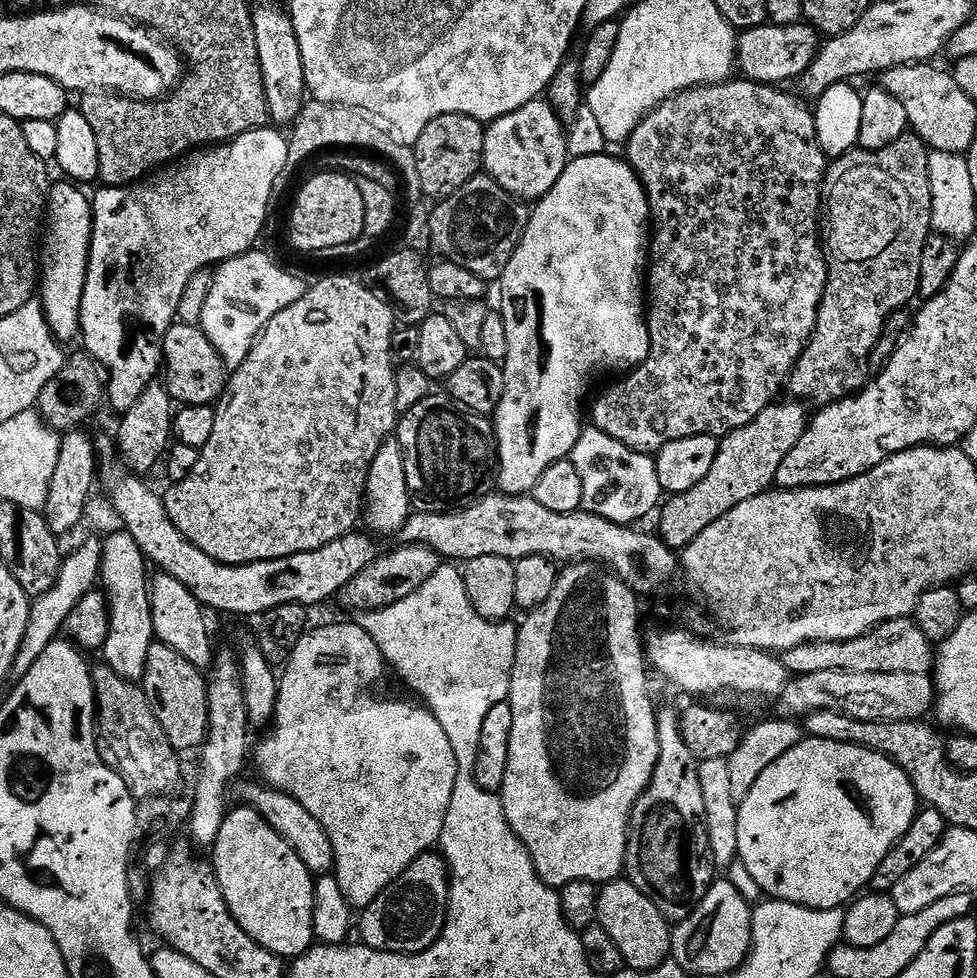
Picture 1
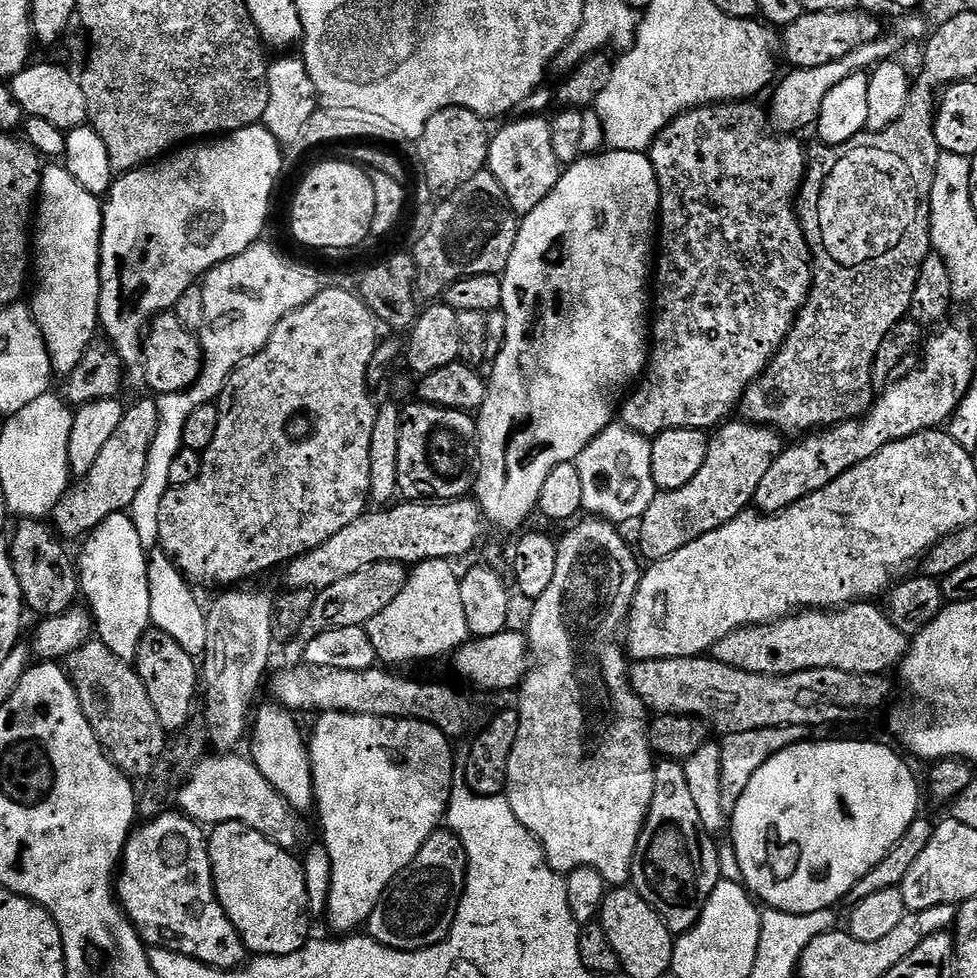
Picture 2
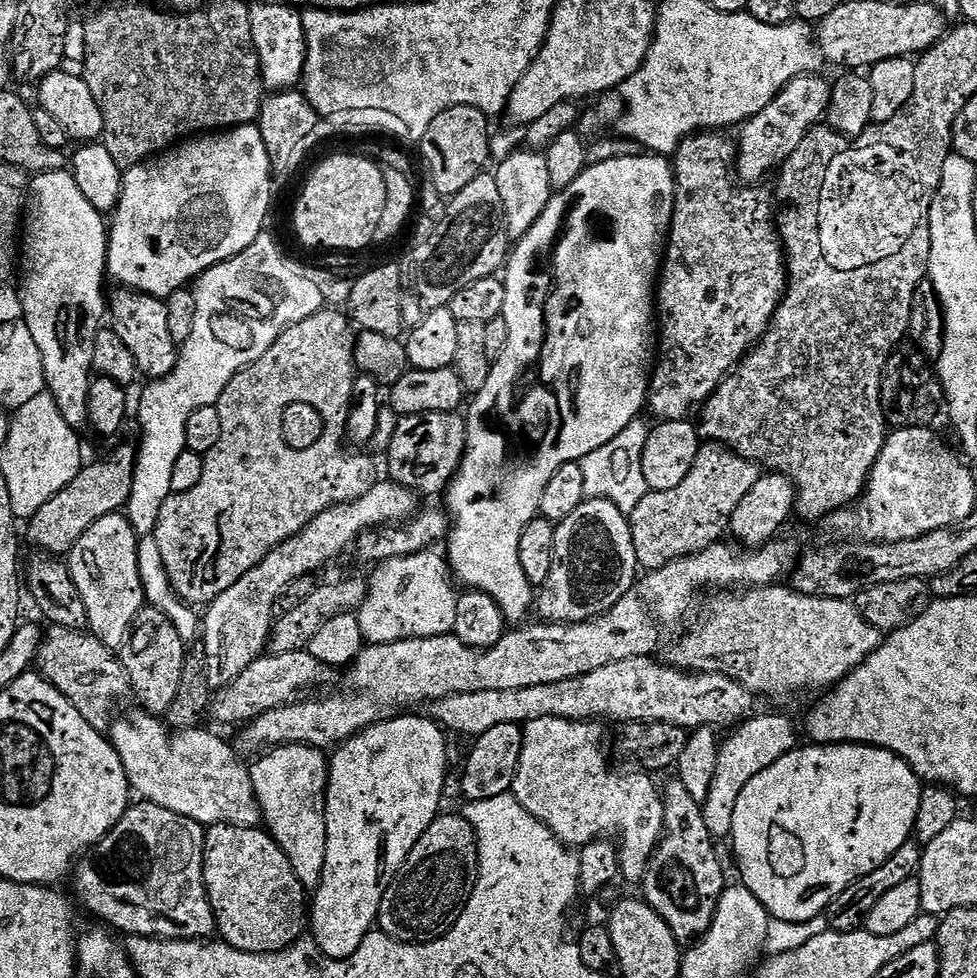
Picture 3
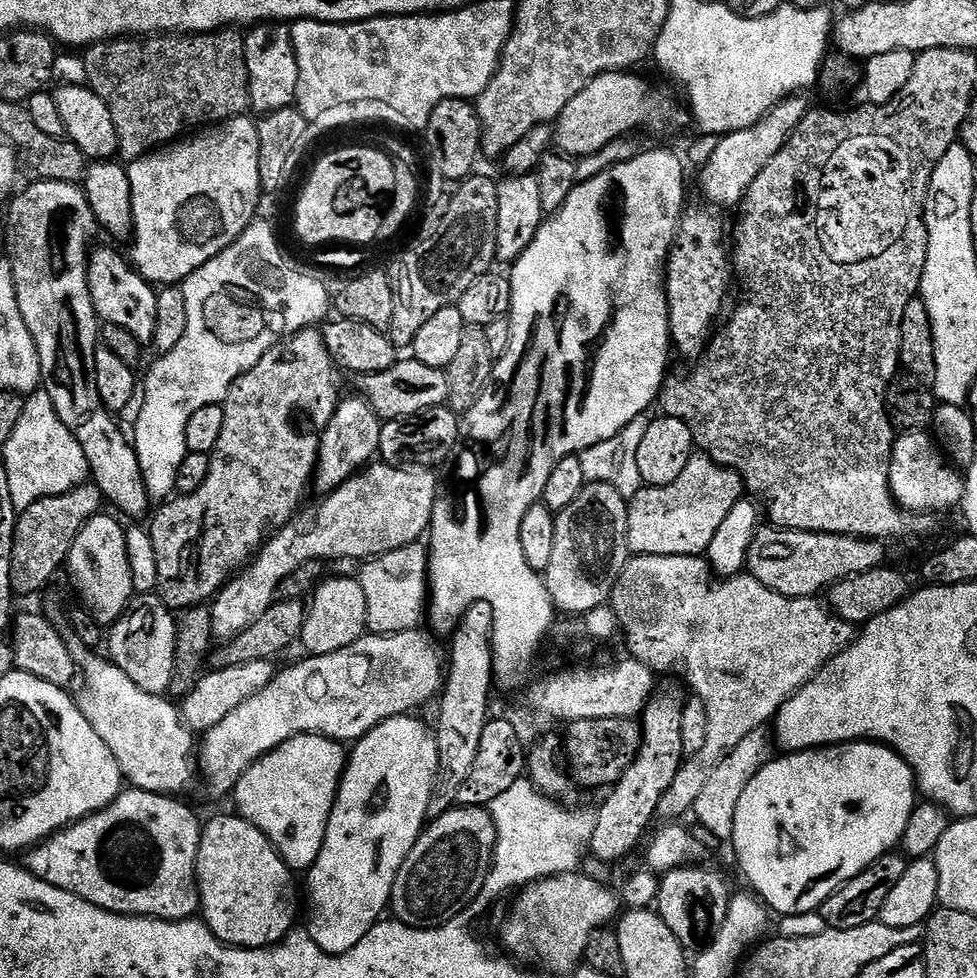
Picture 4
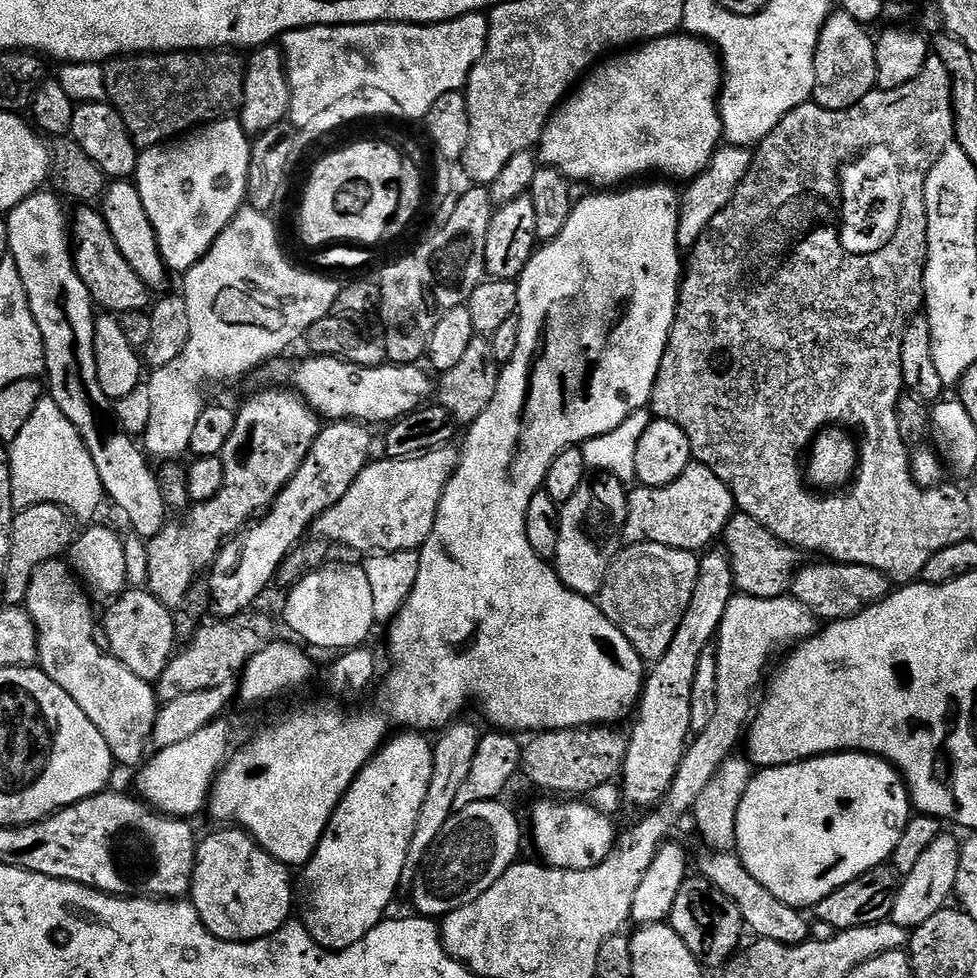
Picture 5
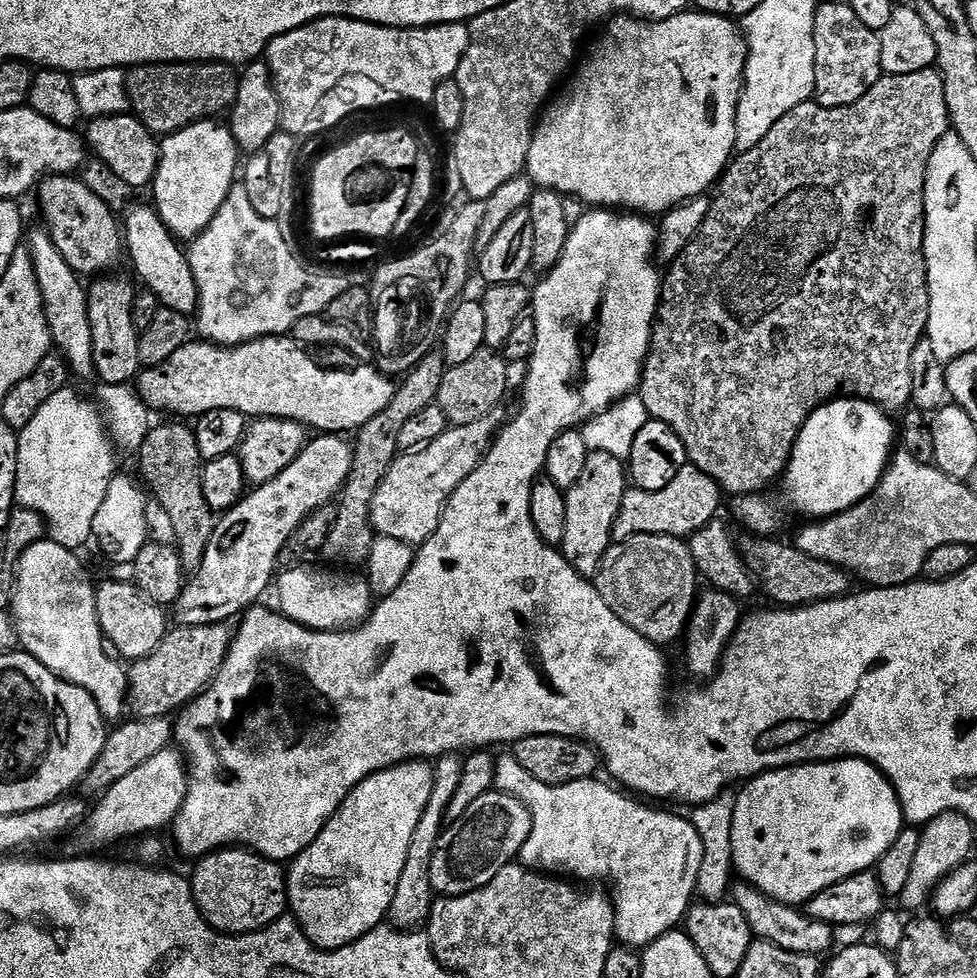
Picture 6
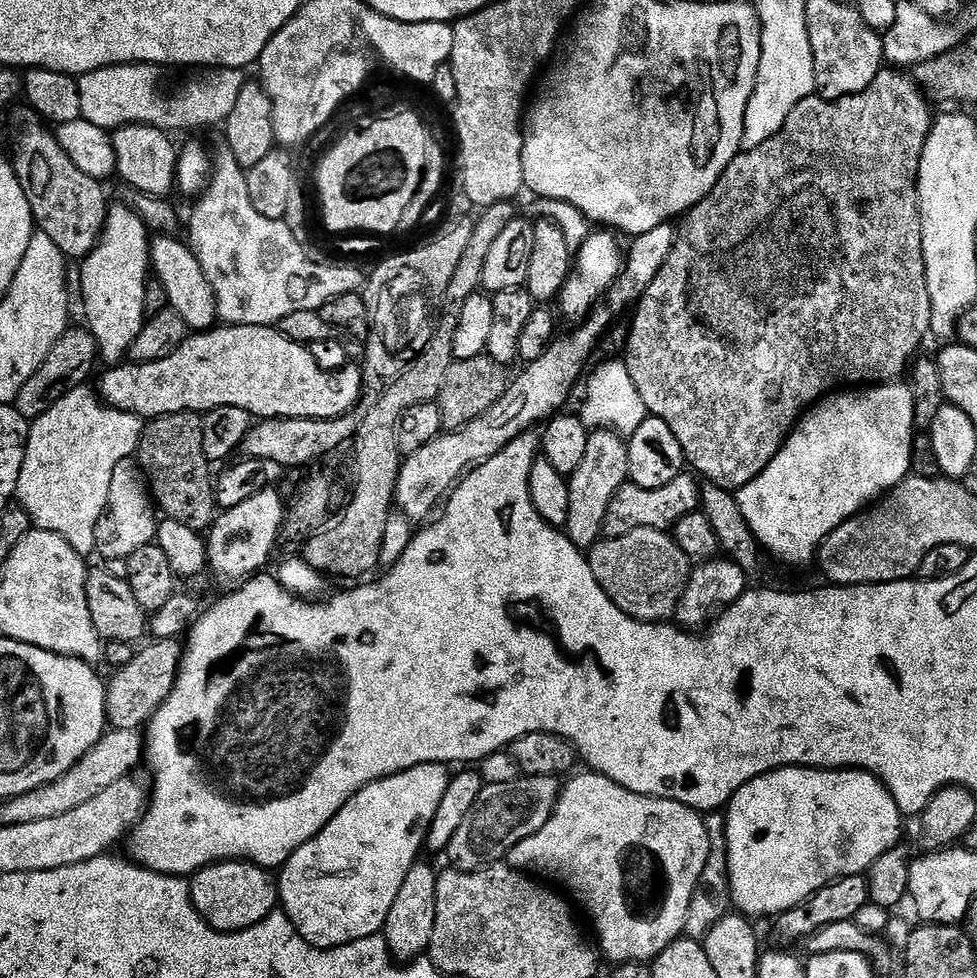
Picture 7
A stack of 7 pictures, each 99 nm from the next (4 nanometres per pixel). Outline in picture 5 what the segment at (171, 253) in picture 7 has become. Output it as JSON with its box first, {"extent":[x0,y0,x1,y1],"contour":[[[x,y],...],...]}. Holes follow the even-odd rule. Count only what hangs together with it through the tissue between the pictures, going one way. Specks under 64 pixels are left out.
{"extent":[102,179,170,290],"contour":[[[131,179],[112,180],[102,197],[102,211],[106,226],[110,226],[110,234],[114,234],[114,242],[118,242],[122,258],[130,262],[134,274],[138,274],[138,278],[142,278],[142,282],[150,290],[162,287],[170,279],[170,273],[164,265],[150,214],[146,214],[146,206],[142,206],[142,194],[138,194],[135,183]]]}

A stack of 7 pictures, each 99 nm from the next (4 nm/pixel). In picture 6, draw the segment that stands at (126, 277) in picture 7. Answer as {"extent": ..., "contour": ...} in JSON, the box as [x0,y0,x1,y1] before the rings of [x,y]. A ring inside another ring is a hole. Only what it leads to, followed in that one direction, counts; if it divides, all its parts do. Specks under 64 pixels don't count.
{"extent":[88,274,142,386],"contour":[[[108,274],[91,281],[88,293],[88,317],[92,335],[92,366],[95,375],[100,375],[101,385],[128,386],[139,377],[142,365],[138,358],[140,333],[134,326],[134,298],[137,289],[128,280],[117,274]]]}

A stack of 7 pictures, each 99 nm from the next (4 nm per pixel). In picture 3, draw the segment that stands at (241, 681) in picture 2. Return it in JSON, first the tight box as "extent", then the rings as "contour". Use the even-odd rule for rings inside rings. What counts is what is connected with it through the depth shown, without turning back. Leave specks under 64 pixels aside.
{"extent":[202,482,417,690],"contour":[[[377,482],[362,498],[358,498],[349,504],[341,504],[339,508],[327,508],[314,522],[310,522],[294,538],[287,540],[285,544],[279,544],[277,548],[262,558],[258,566],[254,566],[230,590],[222,590],[218,598],[214,598],[211,604],[207,605],[202,616],[202,643],[206,650],[206,662],[208,663],[208,681],[213,690],[223,690],[240,677],[253,662],[265,655],[270,644],[272,625],[274,623],[274,602],[278,602],[278,594],[282,594],[282,589],[290,586],[294,578],[302,578],[319,573],[319,568],[323,564],[331,562],[335,556],[340,556],[344,551],[351,549],[356,540],[370,528],[379,528],[381,524],[395,524],[403,522],[417,511],[417,493],[410,488],[403,488],[401,484],[395,482]]]}

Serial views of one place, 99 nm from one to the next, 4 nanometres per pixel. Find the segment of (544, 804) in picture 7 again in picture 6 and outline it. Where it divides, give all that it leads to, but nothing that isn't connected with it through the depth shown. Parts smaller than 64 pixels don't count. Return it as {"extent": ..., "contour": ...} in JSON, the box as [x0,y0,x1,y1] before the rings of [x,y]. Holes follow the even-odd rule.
{"extent":[430,790,531,898],"contour":[[[495,790],[482,794],[482,798],[478,798],[478,802],[472,803],[470,810],[466,810],[466,814],[462,814],[462,818],[458,818],[458,822],[448,824],[438,838],[434,858],[430,862],[430,882],[433,893],[440,898],[461,896],[494,882],[497,874],[519,857],[520,851],[527,845],[531,829],[530,810],[518,798]]]}

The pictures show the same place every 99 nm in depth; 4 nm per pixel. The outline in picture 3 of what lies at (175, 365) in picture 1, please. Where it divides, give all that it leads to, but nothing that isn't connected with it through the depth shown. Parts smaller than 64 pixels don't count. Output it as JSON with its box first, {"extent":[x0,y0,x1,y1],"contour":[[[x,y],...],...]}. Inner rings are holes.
{"extent":[110,290,180,381],"contour":[[[131,290],[117,291],[116,301],[110,304],[110,320],[118,338],[126,342],[130,354],[134,354],[137,373],[148,376],[149,381],[160,380],[168,376],[180,360],[180,348],[174,334],[170,334],[170,314],[163,299],[146,296]]]}

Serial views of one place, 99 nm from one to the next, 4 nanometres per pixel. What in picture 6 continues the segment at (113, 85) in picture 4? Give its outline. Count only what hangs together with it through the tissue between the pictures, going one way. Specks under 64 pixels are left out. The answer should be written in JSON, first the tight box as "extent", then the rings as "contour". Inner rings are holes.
{"extent":[126,60,240,138],"contour":[[[202,60],[199,62],[189,62],[187,64],[138,64],[127,73],[126,79],[128,81],[128,103],[131,111],[152,131],[152,135],[157,138],[170,136],[173,132],[182,130],[186,126],[197,124],[200,120],[211,120],[219,117],[221,115],[219,112],[227,113],[232,107],[234,98],[238,98],[238,82],[240,81],[237,69],[233,67],[233,65],[221,64],[218,60]]]}

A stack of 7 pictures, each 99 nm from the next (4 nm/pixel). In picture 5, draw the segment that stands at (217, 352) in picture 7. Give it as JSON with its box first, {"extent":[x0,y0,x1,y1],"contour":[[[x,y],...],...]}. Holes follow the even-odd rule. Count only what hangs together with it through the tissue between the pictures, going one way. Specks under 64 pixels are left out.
{"extent":[266,355,434,426],"contour":[[[309,355],[307,359],[297,368],[291,368],[284,358],[269,360],[266,371],[272,375],[273,385],[291,385],[314,409],[316,415],[328,422],[359,421],[368,426],[388,426],[416,409],[425,407],[434,396],[434,380],[420,369],[419,363],[385,362],[367,368],[339,356]]]}

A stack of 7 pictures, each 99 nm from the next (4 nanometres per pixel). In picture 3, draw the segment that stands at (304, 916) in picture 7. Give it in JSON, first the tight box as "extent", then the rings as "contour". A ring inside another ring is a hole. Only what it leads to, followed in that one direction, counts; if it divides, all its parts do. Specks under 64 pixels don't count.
{"extent":[310,716,449,960],"contour":[[[400,716],[397,720],[389,718],[371,724],[348,737],[333,751],[336,753],[331,753],[328,792],[324,795],[326,866],[322,882],[314,889],[316,897],[310,900],[310,936],[332,960],[352,956],[368,933],[377,927],[382,898],[389,886],[387,879],[380,879],[399,873],[418,838],[441,815],[440,795],[448,780],[449,737],[435,720],[421,716]]]}

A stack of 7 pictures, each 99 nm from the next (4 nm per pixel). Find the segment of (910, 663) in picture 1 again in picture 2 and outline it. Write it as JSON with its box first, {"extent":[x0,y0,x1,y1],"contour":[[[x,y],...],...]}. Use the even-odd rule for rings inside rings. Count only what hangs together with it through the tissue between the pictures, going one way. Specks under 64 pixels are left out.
{"extent":[714,602,910,676],"contour":[[[857,602],[835,610],[801,610],[783,620],[773,620],[771,624],[739,628],[725,640],[716,643],[714,656],[732,668],[741,668],[744,672],[753,672],[759,676],[789,676],[802,670],[819,668],[833,668],[859,676],[879,676],[887,673],[887,668],[895,669],[903,661],[910,647],[910,640],[876,606],[872,602]]]}

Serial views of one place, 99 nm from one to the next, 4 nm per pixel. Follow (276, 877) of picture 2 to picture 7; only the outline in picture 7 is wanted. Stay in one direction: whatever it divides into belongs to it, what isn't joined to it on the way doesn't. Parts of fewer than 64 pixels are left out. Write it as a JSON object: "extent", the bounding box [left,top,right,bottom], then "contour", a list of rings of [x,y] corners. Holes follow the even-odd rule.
{"extent":[191,860,278,932],"contour":[[[243,860],[210,864],[191,877],[192,904],[216,932],[241,932],[278,908],[278,884],[271,871]]]}

